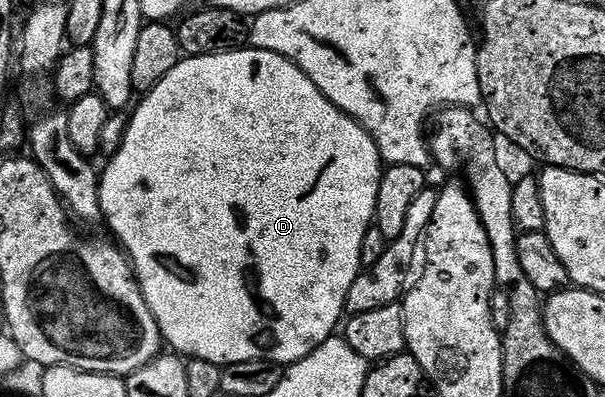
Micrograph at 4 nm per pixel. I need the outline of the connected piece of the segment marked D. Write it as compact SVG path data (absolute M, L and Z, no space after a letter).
M240 47L238 49L230 49L224 53L218 53L217 55L184 56L172 67L169 75L165 75L165 79L161 79L161 83L157 83L152 89L146 90L140 97L143 98L140 99L139 106L135 110L133 110L134 108L130 110L123 141L117 147L116 153L106 158L105 163L107 163L107 166L101 169L99 173L99 211L102 220L104 222L107 220L108 227L115 232L113 234L114 240L121 246L127 260L131 263L132 269L135 270L135 278L141 287L141 295L157 323L160 338L166 344L168 341L172 345L168 346L176 354L209 359L213 363L220 365L220 367L229 363L241 363L241 359L265 359L286 367L292 361L309 355L309 351L313 351L313 347L317 347L327 337L332 336L336 332L337 326L345 313L345 302L349 287L361 271L359 264L361 239L365 239L365 231L372 228L379 181L383 177L385 168L385 162L377 151L377 143L373 143L373 139L369 135L369 131L365 131L365 127L361 127L348 113L341 111L329 99L325 99L325 95L321 95L321 91L294 63L273 51L265 51L264 49Z

